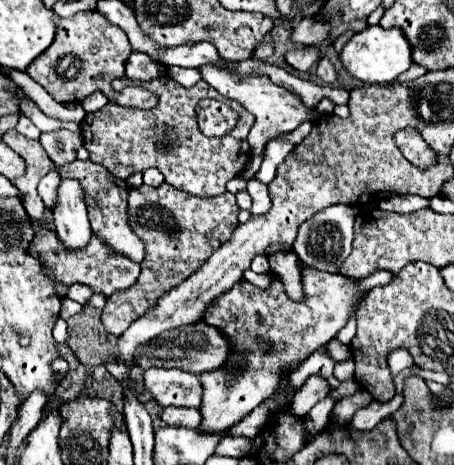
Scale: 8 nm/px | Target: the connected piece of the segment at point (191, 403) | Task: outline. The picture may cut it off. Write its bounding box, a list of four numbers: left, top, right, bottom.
[144,368,202,408]

